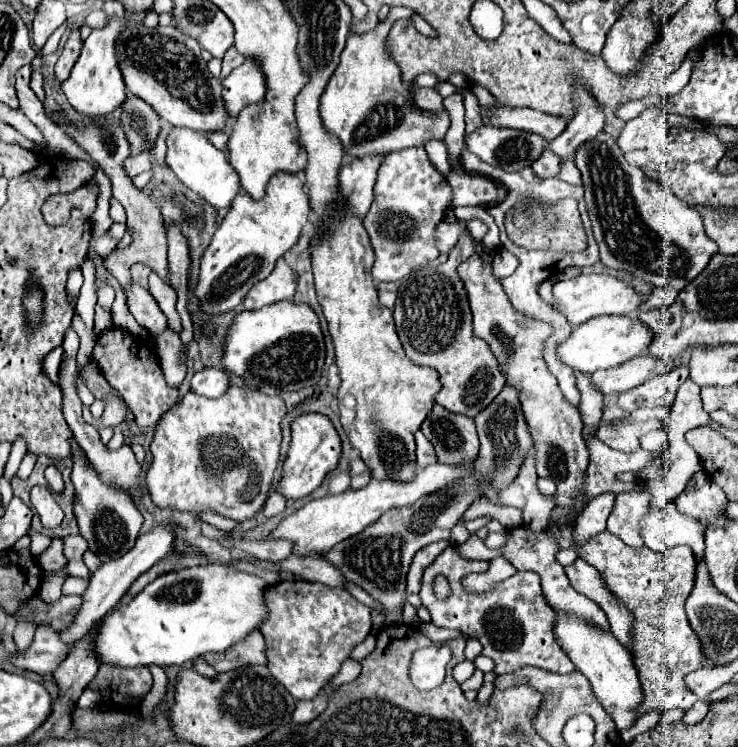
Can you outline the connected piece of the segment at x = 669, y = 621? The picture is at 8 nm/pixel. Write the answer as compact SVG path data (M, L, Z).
M552 525L547 530L553 536L560 548L575 548L577 556L587 564L595 566L605 582L605 588L633 614L631 628L631 654L633 664L639 670L639 682L643 690L643 714L647 712L665 712L671 708L689 710L697 696L685 688L683 678L703 666L703 652L699 646L699 638L689 626L685 614L685 600L691 594L695 580L695 556L689 546L675 546L665 550L663 554L643 548L629 548L603 530L591 536L583 546L575 542L573 526Z

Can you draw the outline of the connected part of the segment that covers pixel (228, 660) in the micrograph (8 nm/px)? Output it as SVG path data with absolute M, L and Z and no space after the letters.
M259 630L249 632L243 640L239 640L239 644L227 648L227 652L221 652L221 654L211 652L203 658L213 668L219 668L219 672L235 670L247 664L267 664L265 644L263 644L263 636Z

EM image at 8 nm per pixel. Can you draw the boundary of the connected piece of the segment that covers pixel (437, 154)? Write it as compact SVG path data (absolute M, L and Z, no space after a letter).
M427 142L425 144L425 150L427 150L427 154L429 154L429 160L435 164L435 168L443 174L443 176L447 176L449 174L449 162L447 162L447 148L445 148L445 144L443 142Z

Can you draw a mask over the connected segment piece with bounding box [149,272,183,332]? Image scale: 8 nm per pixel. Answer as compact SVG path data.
M155 272L149 276L149 292L151 296L157 300L161 312L167 316L167 324L175 330L175 332L181 332L181 320L179 320L179 314L175 310L175 304L177 304L177 294L175 290L165 284Z

